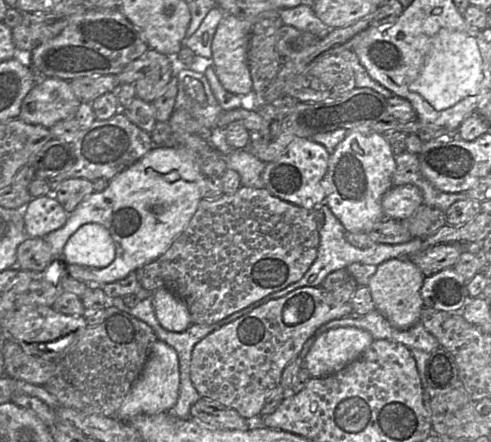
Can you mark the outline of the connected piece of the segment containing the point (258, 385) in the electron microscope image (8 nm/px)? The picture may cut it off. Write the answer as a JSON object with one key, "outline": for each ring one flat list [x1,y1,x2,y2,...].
{"outline":[[303,287,271,300,224,325,197,343,192,352,190,377,202,399,208,399,256,421,285,367,301,353,305,343,326,323,352,315,349,303,333,299,319,287]]}

